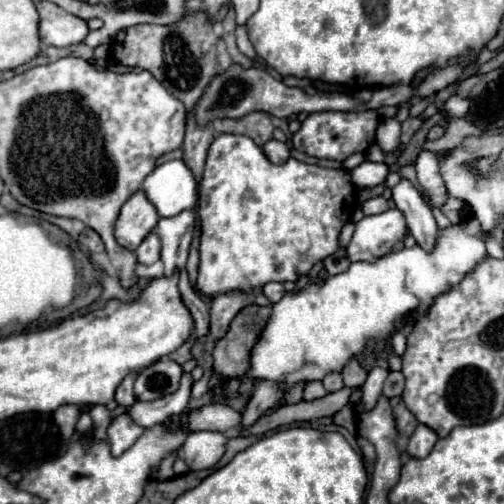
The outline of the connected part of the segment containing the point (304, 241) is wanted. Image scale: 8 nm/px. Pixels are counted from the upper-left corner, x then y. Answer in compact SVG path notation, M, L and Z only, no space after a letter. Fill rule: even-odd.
M221 134L213 140L211 148L209 148L209 154L207 154L207 162L205 162L205 170L203 170L203 178L201 178L201 188L199 188L199 208L197 208L197 214L199 214L199 220L201 220L201 244L199 244L199 274L197 274L197 282L195 282L195 288L205 294L205 296L217 296L217 294L227 294L227 292L259 292L263 290L265 284L269 282L287 282L287 280L293 280L297 282L301 276L307 276L309 270L325 260L327 256L331 256L339 244L337 244L337 238L339 238L339 230L343 228L345 222L351 220L351 214L357 206L357 190L351 182L351 174L349 170L345 168L321 168L321 166L315 166L315 164L303 164L303 162L297 162L295 158L291 158L289 162L285 164L271 164L263 150L249 138L249 136L241 136L241 134Z

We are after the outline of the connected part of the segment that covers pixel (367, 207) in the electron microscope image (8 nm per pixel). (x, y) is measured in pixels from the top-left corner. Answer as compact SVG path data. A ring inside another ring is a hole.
M377 196L377 198L369 198L363 202L361 206L363 214L381 214L387 210L387 200L383 196Z

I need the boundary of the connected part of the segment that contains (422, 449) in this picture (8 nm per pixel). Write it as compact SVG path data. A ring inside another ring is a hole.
M419 424L409 440L407 454L411 458L425 458L429 454L429 450L433 450L437 440L439 440L439 436L433 430L429 430L425 424Z

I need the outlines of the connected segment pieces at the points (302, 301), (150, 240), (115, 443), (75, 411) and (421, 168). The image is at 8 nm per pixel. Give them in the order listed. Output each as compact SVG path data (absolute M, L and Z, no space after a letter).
M469 220L469 222L465 222L463 226L453 226L453 228L449 228L449 230L439 232L439 236L437 236L437 246L435 246L431 252L425 252L425 250L421 250L419 246L413 246L411 250L403 248L403 250L399 250L399 252L389 252L389 254L385 254L383 258L379 258L379 260L373 262L373 264L369 264L369 262L353 262L345 274L331 276L331 278L327 278L325 284L321 284L321 286L309 284L305 290L301 290L301 292L297 292L297 294L285 294L277 304L273 304L273 314L269 316L267 328L263 330L259 342L255 344L255 348L253 348L253 352L251 352L251 376L253 376L255 380L283 380L283 382L287 384L287 388L289 388L289 386L293 386L293 384L299 382L299 380L311 382L311 380L321 380L321 378L323 378L325 374L329 374L329 372L341 372L343 366L345 366L353 356L357 356L357 354L361 354L361 352L365 350L365 346L367 346L369 340L373 340L377 348L383 348L383 346L385 346L385 340L395 332L393 322L395 322L397 318L401 318L401 316L405 316L405 314L409 314L409 312L425 312L425 310L431 306L431 302L433 302L441 292L449 290L451 284L457 284L469 270L473 270L473 266L477 266L477 264L487 256L485 244L483 244L483 238L485 238L485 236L487 236L487 234L479 228L477 220Z
M151 232L151 234L139 244L139 248L135 250L135 254L137 254L137 260L139 260L141 264L145 264L145 266L157 262L157 260L159 260L159 254L161 254L161 240L159 240L159 236L157 236L155 232Z
M127 414L117 416L107 430L107 442L111 446L111 454L113 456L121 456L125 450L129 450L137 438L143 434L145 430L141 426L137 426Z
M75 404L59 406L59 408L53 412L53 422L55 422L57 430L61 430L61 436L73 436L75 424L77 424L79 416L81 416L81 410L79 410L79 406L75 406Z
M421 150L417 162L415 162L415 170L417 170L417 180L419 184L429 192L431 196L431 206L439 206L445 202L447 190L441 178L441 170L439 170L439 158L429 152L429 150Z

